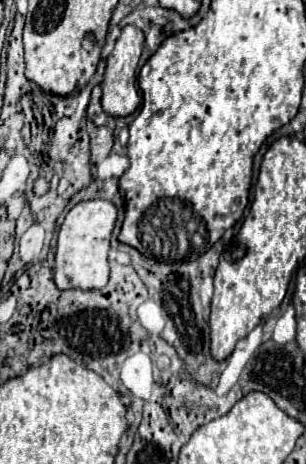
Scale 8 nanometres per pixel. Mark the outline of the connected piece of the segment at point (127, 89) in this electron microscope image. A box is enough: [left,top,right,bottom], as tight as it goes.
[102,26,144,116]

